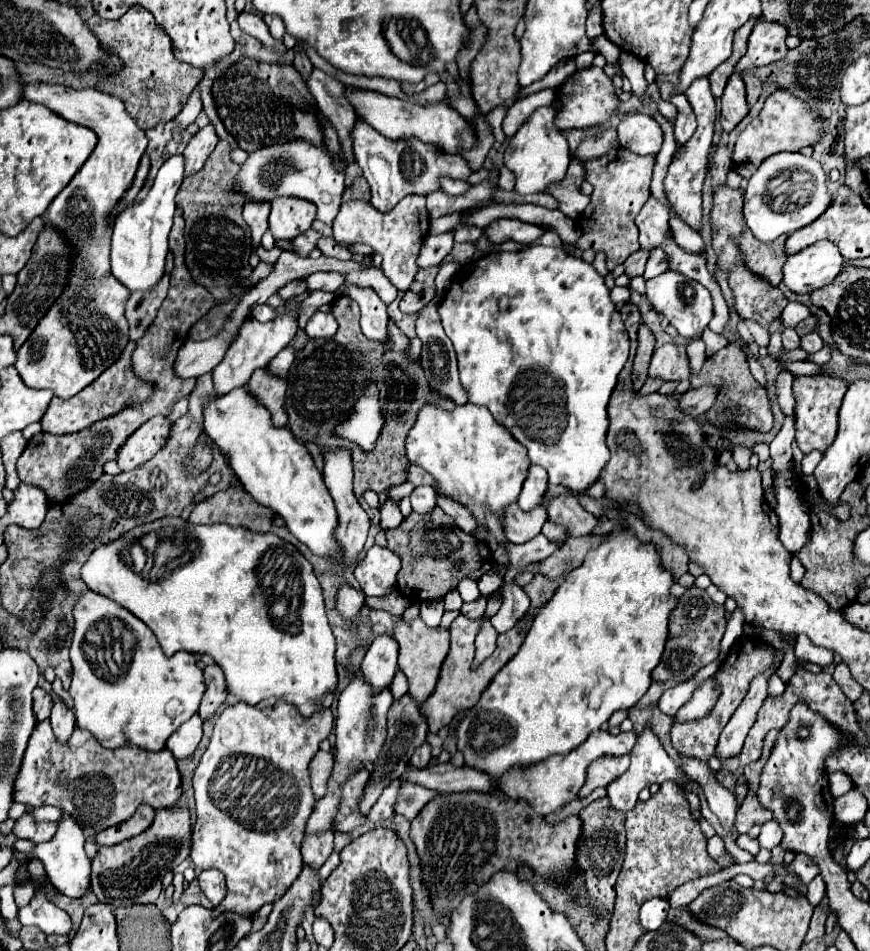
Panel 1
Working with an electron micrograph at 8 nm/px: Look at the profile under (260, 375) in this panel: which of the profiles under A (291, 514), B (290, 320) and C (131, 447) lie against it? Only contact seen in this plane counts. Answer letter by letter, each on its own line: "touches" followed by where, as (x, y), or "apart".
A: touches (266, 407)
B: touches (253, 372)
C: apart

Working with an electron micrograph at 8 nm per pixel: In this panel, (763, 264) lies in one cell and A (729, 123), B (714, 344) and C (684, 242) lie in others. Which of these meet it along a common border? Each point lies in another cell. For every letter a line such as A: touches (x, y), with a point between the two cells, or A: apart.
A: apart
B: apart
C: apart

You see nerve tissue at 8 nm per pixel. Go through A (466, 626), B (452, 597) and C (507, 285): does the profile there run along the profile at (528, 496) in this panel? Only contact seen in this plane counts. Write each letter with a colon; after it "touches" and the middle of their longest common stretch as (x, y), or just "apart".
A: apart
B: apart
C: touches (542, 468)

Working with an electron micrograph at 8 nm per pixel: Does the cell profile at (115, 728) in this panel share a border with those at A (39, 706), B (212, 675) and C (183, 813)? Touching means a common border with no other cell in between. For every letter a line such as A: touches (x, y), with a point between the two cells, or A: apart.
A: apart
B: touches (204, 691)
C: apart

